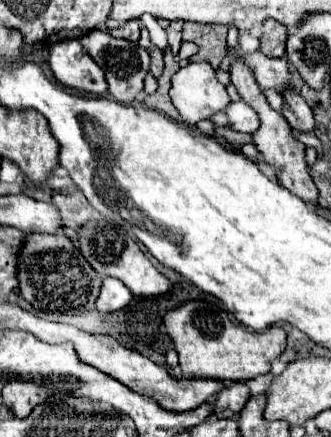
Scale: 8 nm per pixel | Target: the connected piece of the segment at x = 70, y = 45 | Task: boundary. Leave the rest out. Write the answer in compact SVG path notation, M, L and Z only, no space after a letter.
M63 39L49 47L49 67L55 79L67 87L103 95L107 81L101 67L83 49L79 39Z

